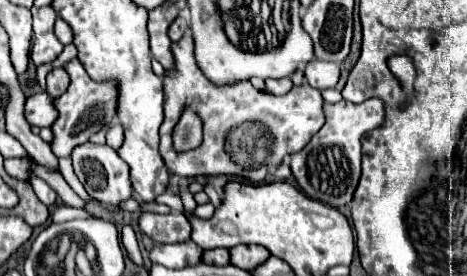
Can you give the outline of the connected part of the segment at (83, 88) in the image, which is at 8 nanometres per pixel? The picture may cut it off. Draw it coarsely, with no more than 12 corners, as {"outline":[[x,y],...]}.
{"outline":[[78,62],[54,98],[50,148],[68,158],[116,116],[114,82],[94,82]]}

